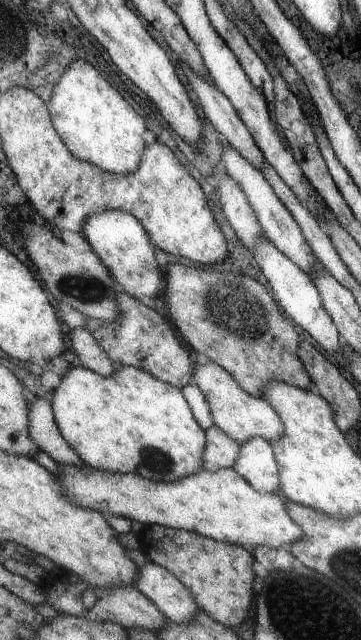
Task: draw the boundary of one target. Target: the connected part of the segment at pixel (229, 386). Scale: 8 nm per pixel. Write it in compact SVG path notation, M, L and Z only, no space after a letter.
M210 360L198 361L191 383L196 383L207 398L215 425L239 444L245 443L252 437L262 437L272 442L283 436L285 426L275 407L266 399L244 391L238 380L218 363Z

